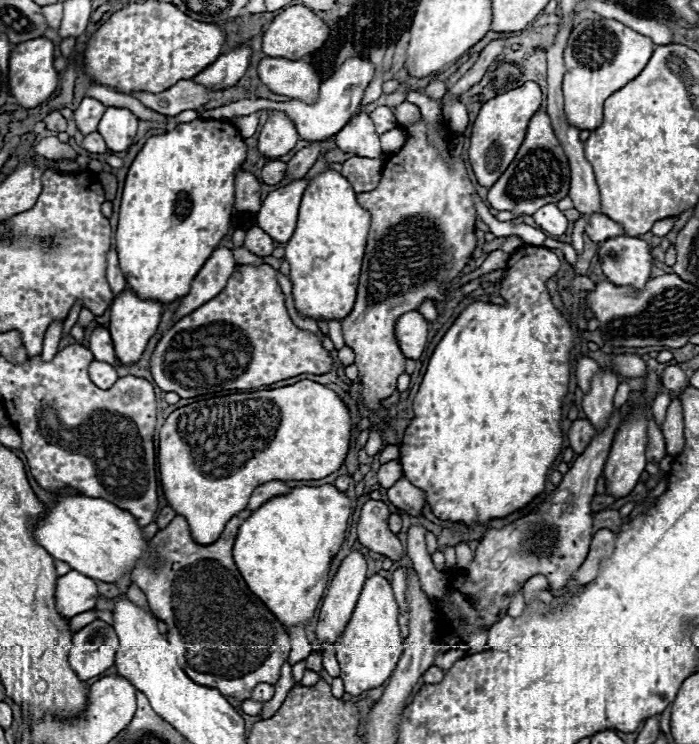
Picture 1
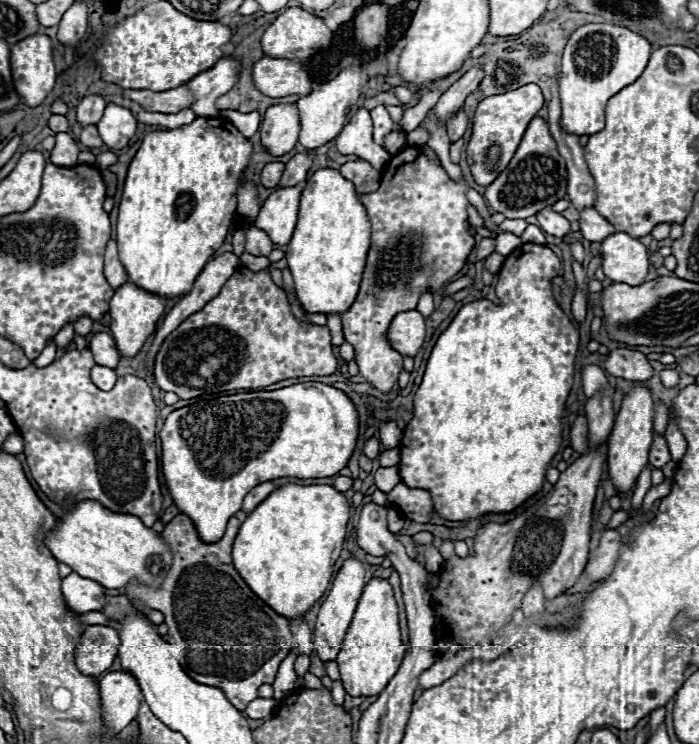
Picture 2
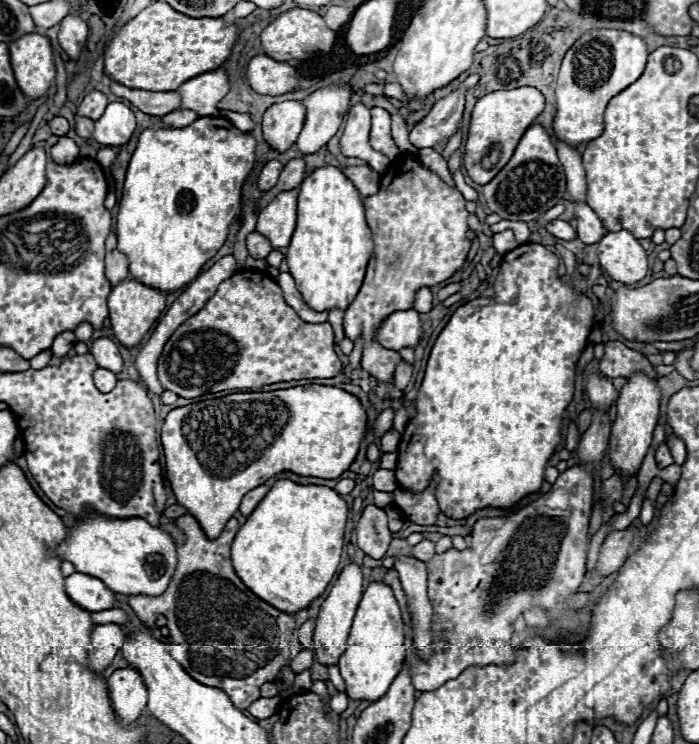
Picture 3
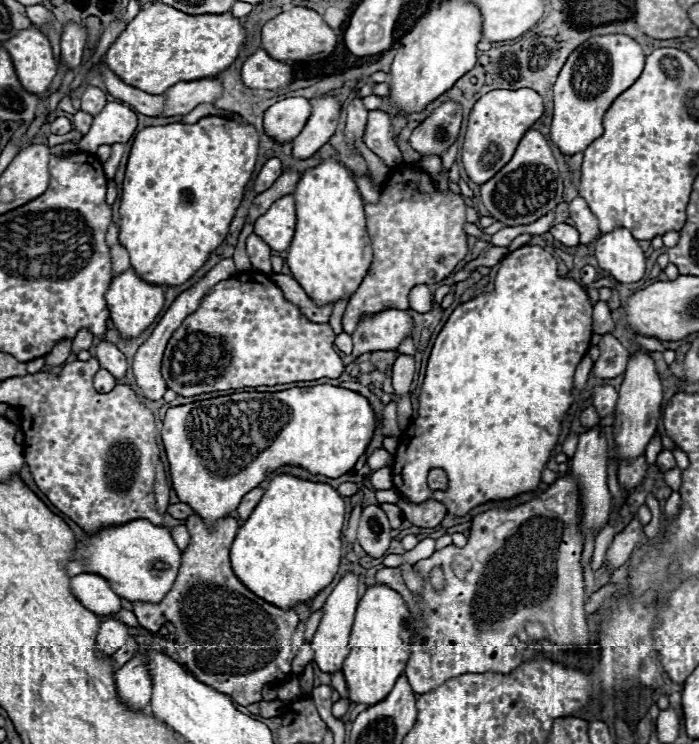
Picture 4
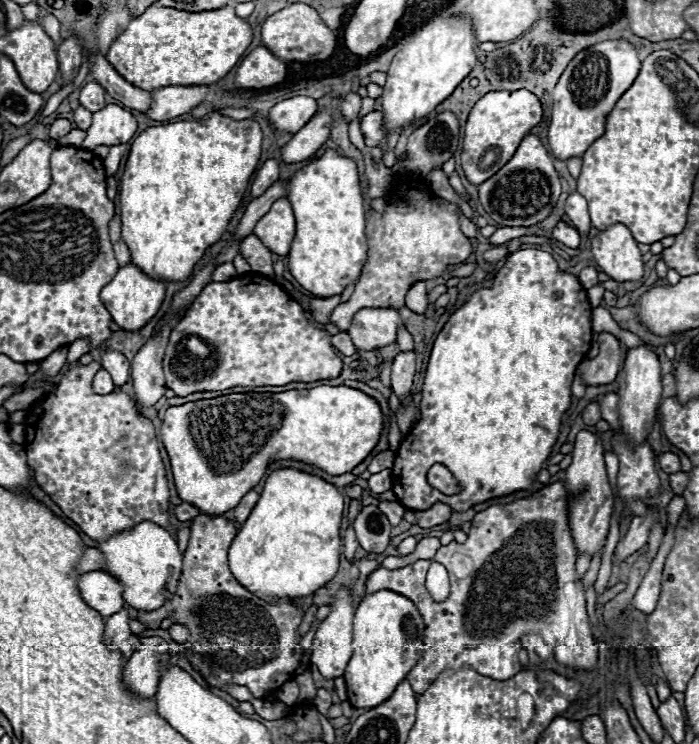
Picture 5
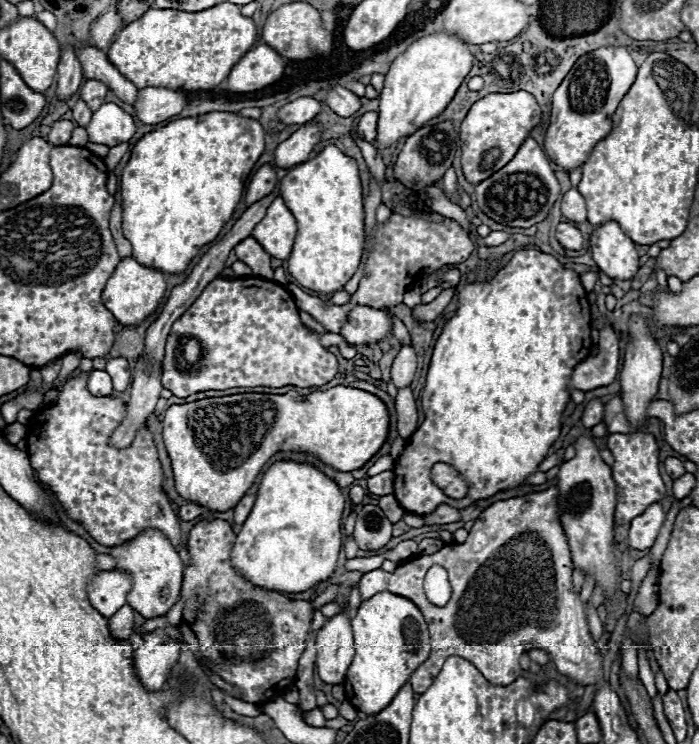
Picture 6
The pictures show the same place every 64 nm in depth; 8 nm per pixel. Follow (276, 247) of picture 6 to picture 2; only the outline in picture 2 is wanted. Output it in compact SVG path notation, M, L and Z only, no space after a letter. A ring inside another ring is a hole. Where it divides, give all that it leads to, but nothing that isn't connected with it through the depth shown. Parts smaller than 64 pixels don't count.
M304 182L280 188L272 192L266 202L260 208L260 214L256 218L256 226L264 230L274 244L288 244L292 238L292 232L296 228L296 214L298 214L298 202L300 194L304 190Z

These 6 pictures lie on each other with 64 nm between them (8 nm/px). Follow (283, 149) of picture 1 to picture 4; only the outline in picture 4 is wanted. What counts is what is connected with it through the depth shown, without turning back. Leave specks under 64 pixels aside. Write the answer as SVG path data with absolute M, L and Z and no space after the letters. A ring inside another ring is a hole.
M286 98L276 102L264 114L264 132L280 144L292 142L302 132L308 112L312 112L308 98Z

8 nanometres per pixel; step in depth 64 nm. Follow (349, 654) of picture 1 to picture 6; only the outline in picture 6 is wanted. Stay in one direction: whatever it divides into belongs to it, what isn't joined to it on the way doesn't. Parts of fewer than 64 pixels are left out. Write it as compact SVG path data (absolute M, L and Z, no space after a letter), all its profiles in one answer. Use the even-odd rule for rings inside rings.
M378 592L364 600L352 618L356 654L346 674L346 700L358 710L372 714L386 708L400 686L404 686L410 674L428 658L430 638L426 622L412 604L412 600L392 594Z

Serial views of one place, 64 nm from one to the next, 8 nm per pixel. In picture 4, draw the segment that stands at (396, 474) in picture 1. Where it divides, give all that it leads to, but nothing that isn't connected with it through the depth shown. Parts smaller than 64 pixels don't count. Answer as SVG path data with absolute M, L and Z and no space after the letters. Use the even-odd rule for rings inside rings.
M380 468L380 470L376 470L376 472L372 474L370 482L372 482L372 488L374 488L374 490L392 490L392 488L394 488L390 468Z

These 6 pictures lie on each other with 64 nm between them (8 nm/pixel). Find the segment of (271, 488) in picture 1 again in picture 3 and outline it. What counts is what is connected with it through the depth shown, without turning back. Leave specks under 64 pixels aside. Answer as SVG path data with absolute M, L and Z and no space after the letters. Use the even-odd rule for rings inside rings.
M260 484L258 488L254 488L254 490L250 490L244 498L242 498L242 504L240 504L240 512L244 514L244 516L250 516L252 514L252 510L260 504L260 500L266 496L266 492L268 492L270 488L266 486L266 484Z

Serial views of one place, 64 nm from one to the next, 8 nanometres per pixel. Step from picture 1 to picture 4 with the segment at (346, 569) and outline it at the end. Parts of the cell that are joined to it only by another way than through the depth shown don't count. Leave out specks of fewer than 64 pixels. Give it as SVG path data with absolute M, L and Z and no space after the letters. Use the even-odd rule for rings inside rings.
M348 572L342 576L342 580L338 582L338 586L332 590L332 594L326 598L326 604L322 608L322 620L320 626L316 630L316 636L312 640L312 652L314 652L314 662L320 666L320 670L332 674L336 670L340 670L340 664L346 658L348 652L348 644L350 644L350 630L352 630L352 622L354 622L354 612L358 606L358 576L354 572Z

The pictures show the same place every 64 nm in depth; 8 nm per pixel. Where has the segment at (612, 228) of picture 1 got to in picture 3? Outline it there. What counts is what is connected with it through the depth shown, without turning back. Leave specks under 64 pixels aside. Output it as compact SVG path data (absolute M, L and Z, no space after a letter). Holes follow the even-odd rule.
M576 204L576 222L578 222L578 236L584 244L600 242L602 236L608 232L602 224L602 220L596 216L596 212L588 204Z

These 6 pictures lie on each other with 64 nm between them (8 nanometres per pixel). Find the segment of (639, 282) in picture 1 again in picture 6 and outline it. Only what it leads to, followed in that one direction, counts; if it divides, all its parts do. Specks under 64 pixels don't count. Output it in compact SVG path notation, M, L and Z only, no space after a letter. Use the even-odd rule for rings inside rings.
M618 222L598 226L590 236L592 256L596 266L616 280L630 280L636 276L640 256L636 244L622 232Z

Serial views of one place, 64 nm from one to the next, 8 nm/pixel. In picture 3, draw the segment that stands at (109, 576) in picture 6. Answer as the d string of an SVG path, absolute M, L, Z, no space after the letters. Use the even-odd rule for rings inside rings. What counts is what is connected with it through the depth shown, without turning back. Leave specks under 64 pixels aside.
M74 572L64 580L64 590L68 598L88 612L110 610L114 604L114 594L104 586L102 580Z

